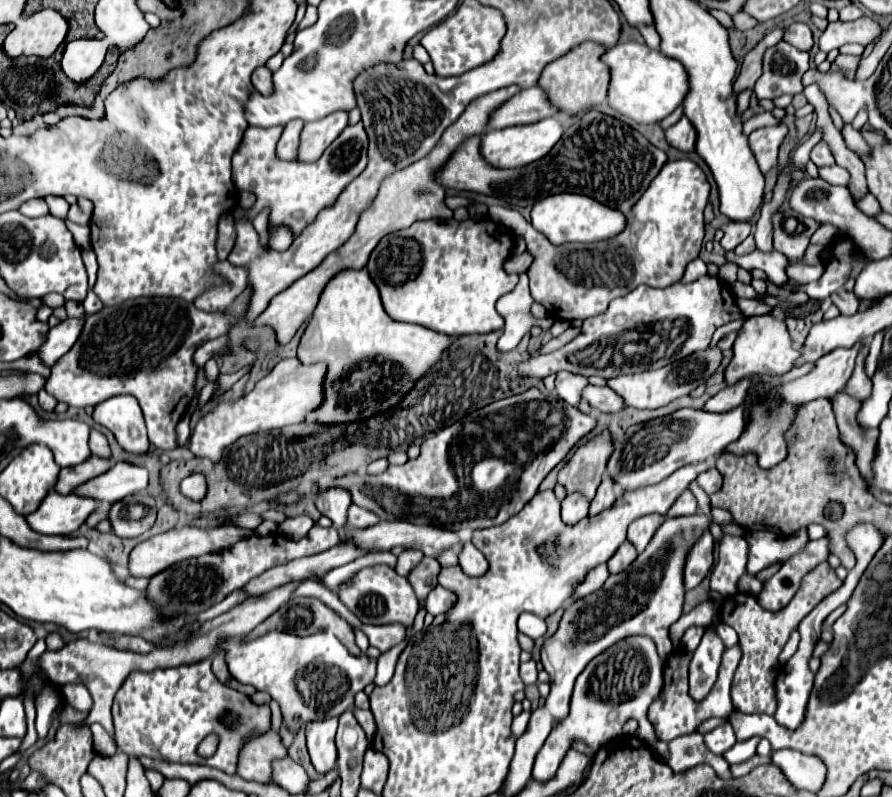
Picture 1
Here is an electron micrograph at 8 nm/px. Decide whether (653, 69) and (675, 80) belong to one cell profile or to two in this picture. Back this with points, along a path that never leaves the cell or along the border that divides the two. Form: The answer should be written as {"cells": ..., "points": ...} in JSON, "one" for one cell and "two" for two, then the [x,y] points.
{"cells":"one","points":[[666,72]]}

